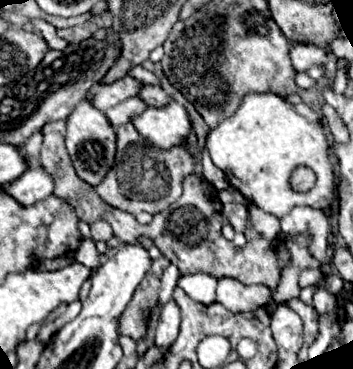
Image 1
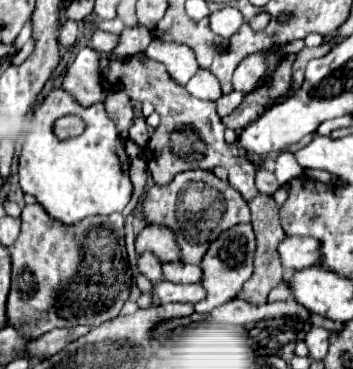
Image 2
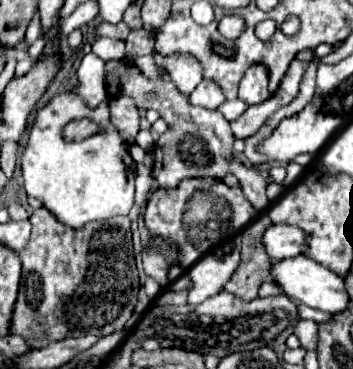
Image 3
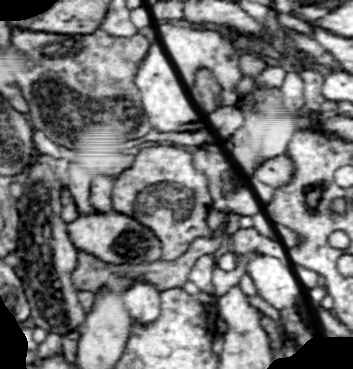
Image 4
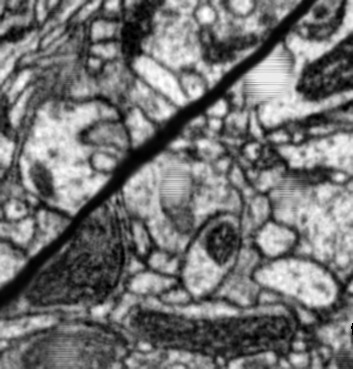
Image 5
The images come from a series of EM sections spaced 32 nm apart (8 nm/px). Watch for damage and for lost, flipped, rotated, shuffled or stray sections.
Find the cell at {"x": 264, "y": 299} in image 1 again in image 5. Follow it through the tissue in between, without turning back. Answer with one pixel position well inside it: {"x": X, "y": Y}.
{"x": 196, "y": 89}

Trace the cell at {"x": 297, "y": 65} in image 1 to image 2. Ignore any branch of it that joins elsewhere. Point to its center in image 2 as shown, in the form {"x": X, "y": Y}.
{"x": 6, "y": 230}

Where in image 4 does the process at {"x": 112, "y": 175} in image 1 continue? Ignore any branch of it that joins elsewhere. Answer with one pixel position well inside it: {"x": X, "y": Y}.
{"x": 160, "y": 191}

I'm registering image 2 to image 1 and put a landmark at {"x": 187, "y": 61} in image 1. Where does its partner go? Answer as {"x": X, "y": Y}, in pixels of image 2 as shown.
{"x": 107, "y": 287}

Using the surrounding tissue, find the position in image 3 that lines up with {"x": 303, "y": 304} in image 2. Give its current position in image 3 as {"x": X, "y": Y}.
{"x": 294, "y": 296}

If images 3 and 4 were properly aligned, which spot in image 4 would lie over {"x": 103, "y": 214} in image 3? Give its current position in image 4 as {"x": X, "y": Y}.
{"x": 147, "y": 107}

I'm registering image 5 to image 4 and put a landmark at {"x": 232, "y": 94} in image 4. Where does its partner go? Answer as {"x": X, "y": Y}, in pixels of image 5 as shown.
{"x": 110, "y": 113}

